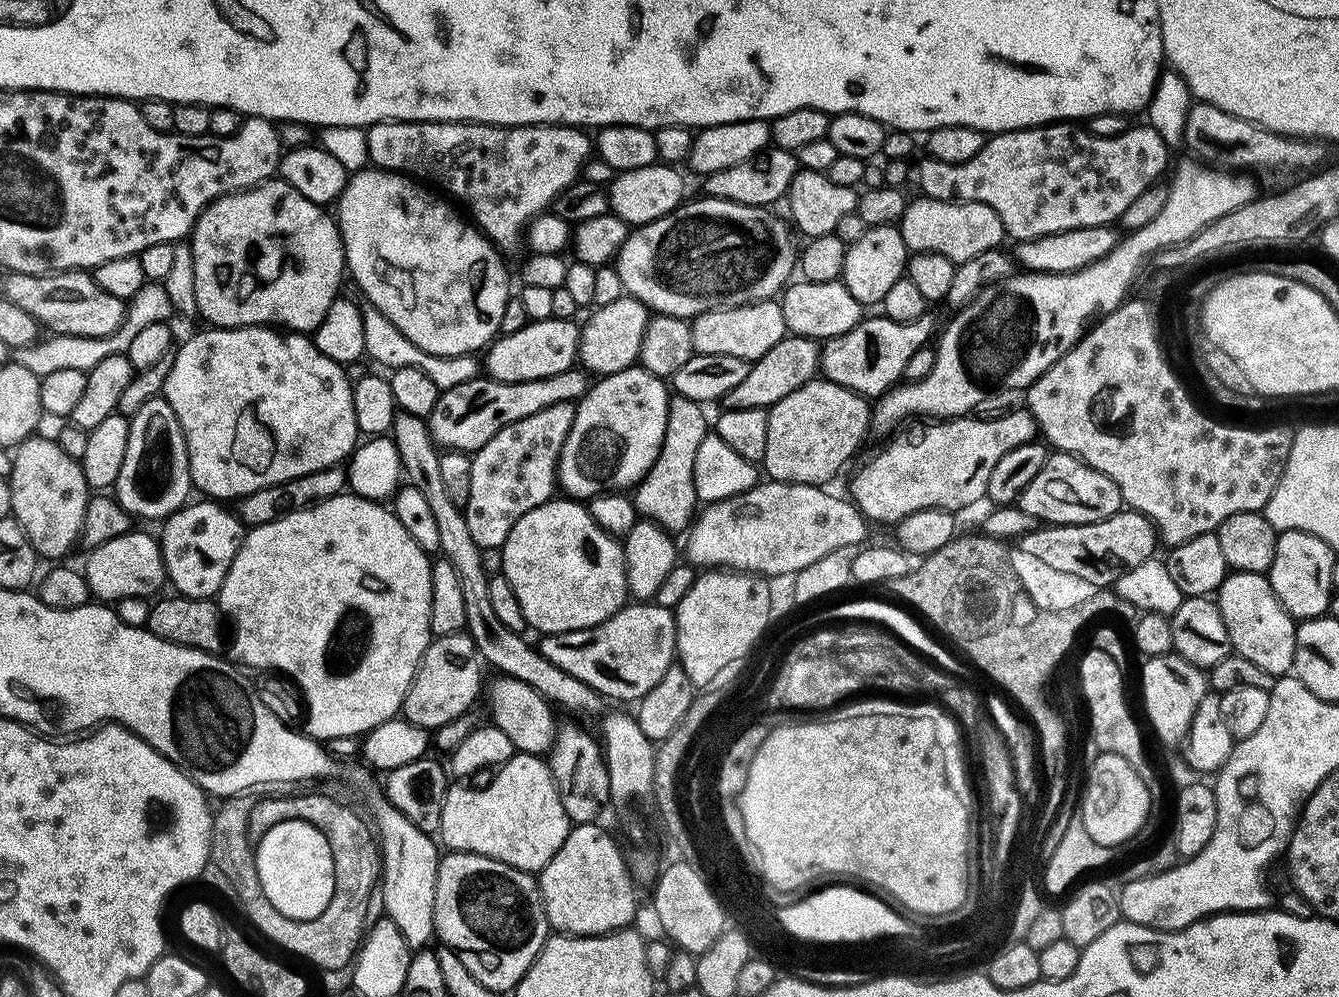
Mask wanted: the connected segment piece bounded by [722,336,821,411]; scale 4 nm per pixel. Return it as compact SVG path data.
M787 337L782 343L770 350L770 353L753 363L746 381L724 396L722 406L725 411L742 409L770 410L774 405L789 397L794 390L800 389L804 384L815 379L820 369L821 345L810 339L800 337Z

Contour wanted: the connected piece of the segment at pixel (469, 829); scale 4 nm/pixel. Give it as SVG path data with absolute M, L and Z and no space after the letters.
M517 754L493 776L496 777L485 788L449 787L446 806L442 810L439 839L442 844L444 839L443 847L448 847L449 853L478 854L482 858L514 866L514 870L539 874L546 866L550 866L550 862L554 862L554 854L566 846L566 838L570 838L574 827L566 814L566 806L562 806L560 788L552 776L551 767L541 757Z

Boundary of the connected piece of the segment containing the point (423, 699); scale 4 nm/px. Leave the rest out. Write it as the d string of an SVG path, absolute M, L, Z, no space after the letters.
M459 634L448 637L433 639L431 646L426 650L426 654L420 663L420 669L416 675L416 681L408 691L408 697L404 703L403 719L409 720L414 726L435 730L444 728L447 724L452 724L455 720L460 720L476 704L476 699L481 699L484 684L484 670L486 664L481 659L478 646L472 641L468 634Z

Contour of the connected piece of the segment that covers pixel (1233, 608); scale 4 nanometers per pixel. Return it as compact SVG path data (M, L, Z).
M1245 572L1229 575L1226 583L1220 587L1218 603L1222 618L1226 618L1226 630L1230 630L1235 655L1254 662L1254 666L1277 678L1287 677L1295 669L1298 624L1274 594L1272 581L1267 575Z

